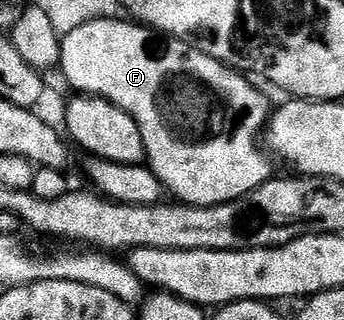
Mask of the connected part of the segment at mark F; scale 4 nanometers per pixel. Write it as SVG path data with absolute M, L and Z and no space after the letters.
M119 18L94 19L92 22L81 24L79 28L68 34L62 35L58 69L63 70L65 76L69 76L72 91L82 92L84 95L96 98L104 98L106 102L111 102L117 108L121 108L138 124L143 137L146 165L150 166L152 172L157 176L157 180L163 185L164 191L170 197L172 194L175 197L172 199L178 200L180 203L188 206L220 206L226 202L238 202L246 194L256 190L258 186L270 182L273 177L272 159L269 157L268 151L261 145L261 135L269 122L269 109L267 110L267 98L254 86L256 83L248 80L240 71L231 69L223 62L218 62L212 54L204 52L198 45L192 44L190 41L164 36L134 20L123 21Z

